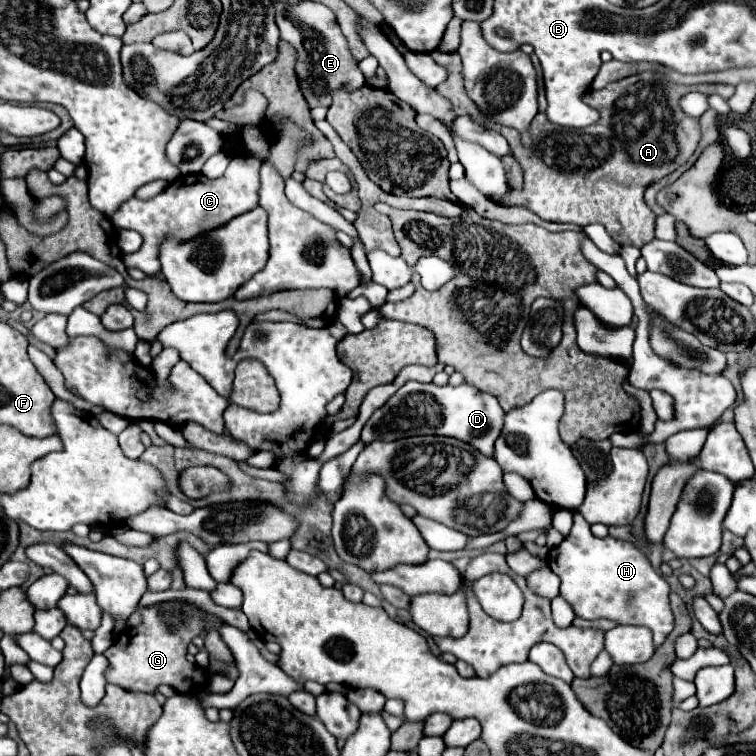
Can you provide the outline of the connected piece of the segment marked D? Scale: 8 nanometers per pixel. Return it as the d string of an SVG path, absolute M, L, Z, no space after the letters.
M407 381L381 409L371 415L363 427L361 439L365 443L371 443L377 439L395 441L413 435L445 435L473 443L473 447L477 447L483 455L493 455L493 443L501 433L503 417L505 411L497 399L475 389L473 385L463 383L459 387L437 387L433 383Z

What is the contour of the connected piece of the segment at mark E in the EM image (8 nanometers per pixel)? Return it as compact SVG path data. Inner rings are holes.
M299 1L299 3L275 3L275 21L281 31L281 39L287 39L297 49L297 77L303 93L313 93L315 101L331 101L333 89L339 85L347 91L365 85L365 77L353 59L347 39L341 33L339 23L335 21L335 13L315 1Z

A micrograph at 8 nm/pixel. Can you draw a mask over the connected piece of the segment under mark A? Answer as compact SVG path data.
M645 71L637 73L619 81L609 83L607 87L599 91L587 91L583 95L583 101L589 103L589 107L597 109L601 113L599 123L589 125L585 129L585 159L577 159L577 163L565 163L565 159L545 159L545 155L529 155L522 142L517 147L511 147L511 155L517 160L523 171L523 187L515 191L515 203L525 205L533 213L537 213L545 221L557 221L557 223L575 223L575 225L591 225L601 223L617 239L619 245L635 245L643 247L645 243L655 239L655 213L647 207L643 193L649 185L663 179L665 175L673 173L681 165L687 163L687 159L695 153L701 129L699 119L693 119L685 115L679 107L679 99L691 91L701 93L719 93L725 99L729 99L735 93L735 87L731 85L675 85L667 81L661 73Z

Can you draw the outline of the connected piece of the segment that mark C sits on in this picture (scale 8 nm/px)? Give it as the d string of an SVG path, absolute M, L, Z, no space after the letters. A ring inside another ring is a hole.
M235 155L227 167L227 173L219 179L207 179L205 175L181 175L171 185L165 187L153 199L129 199L117 209L117 215L111 215L111 221L117 229L135 229L143 235L143 245L139 251L125 255L123 263L127 267L137 267L147 275L159 273L159 245L167 233L173 233L177 239L189 241L199 233L221 227L221 223L231 221L233 217L247 213L257 207L259 201L259 167L261 161L247 155Z

